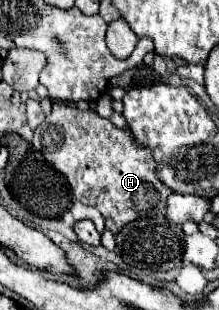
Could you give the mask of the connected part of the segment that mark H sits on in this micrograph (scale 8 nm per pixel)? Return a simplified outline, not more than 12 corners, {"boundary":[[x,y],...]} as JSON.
{"boundary":[[55,102],[31,144],[113,234],[167,210],[151,148]]}

